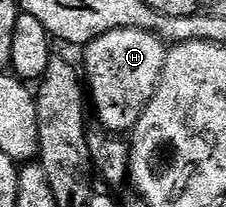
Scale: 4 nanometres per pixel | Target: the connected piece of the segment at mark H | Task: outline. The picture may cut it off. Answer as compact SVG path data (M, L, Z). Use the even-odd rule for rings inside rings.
M145 30L107 32L84 47L83 82L91 110L101 121L100 129L113 136L125 136L141 119L149 101L155 96L163 72L166 43Z

